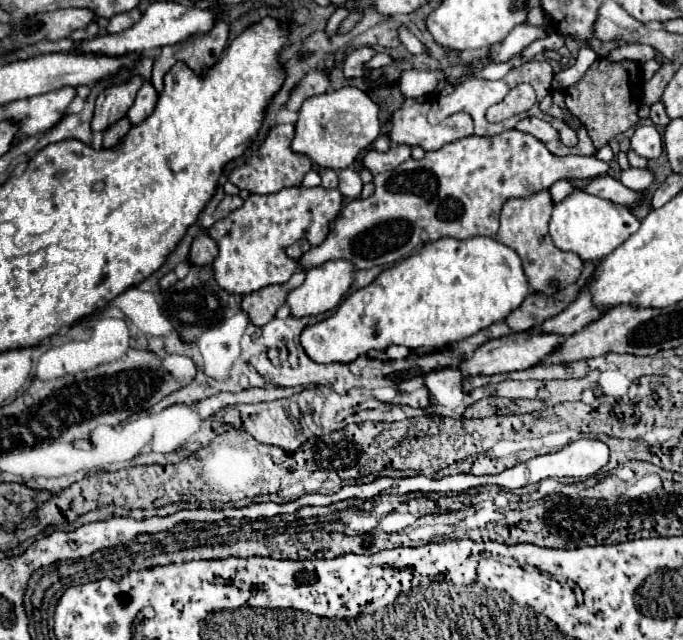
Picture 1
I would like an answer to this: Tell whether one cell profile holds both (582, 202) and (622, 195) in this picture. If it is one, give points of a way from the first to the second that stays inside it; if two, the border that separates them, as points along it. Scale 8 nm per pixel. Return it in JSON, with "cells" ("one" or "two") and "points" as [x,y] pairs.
{"cells":"two","points":[[581,187],[587,194],[594,194],[599,196],[599,198],[631,208]]}

